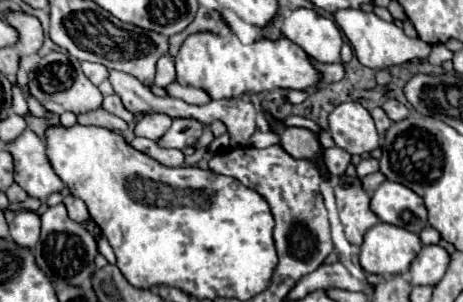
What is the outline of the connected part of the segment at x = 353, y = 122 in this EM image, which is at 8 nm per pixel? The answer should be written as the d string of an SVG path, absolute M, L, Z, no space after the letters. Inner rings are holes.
M359 102L339 104L329 114L329 132L335 146L349 154L367 154L379 144L373 118Z

